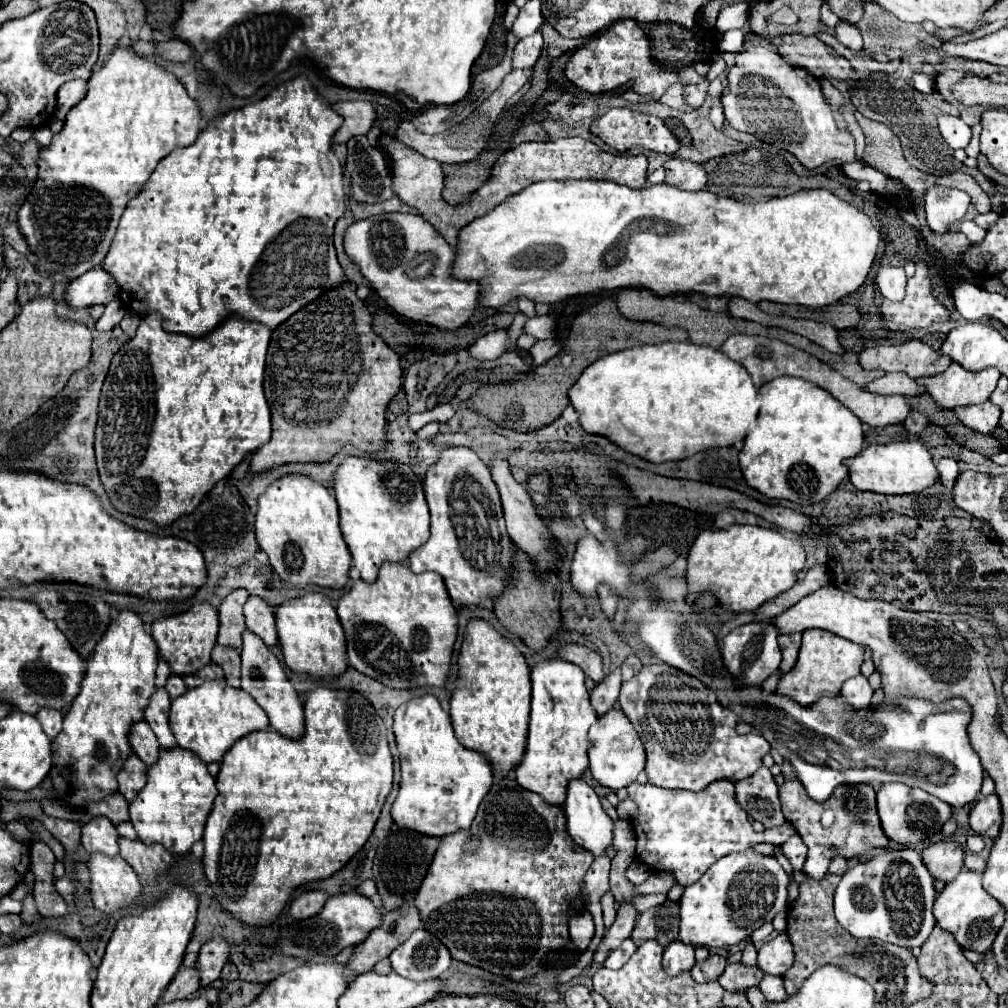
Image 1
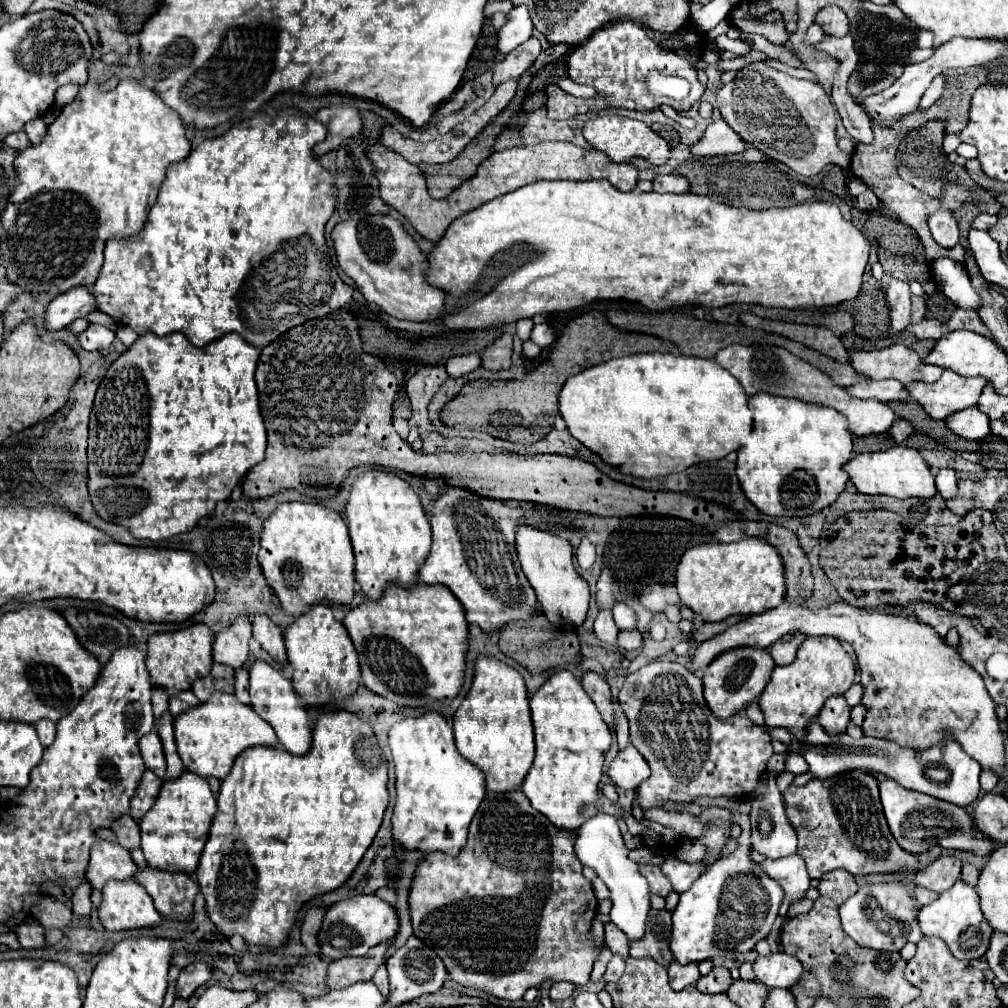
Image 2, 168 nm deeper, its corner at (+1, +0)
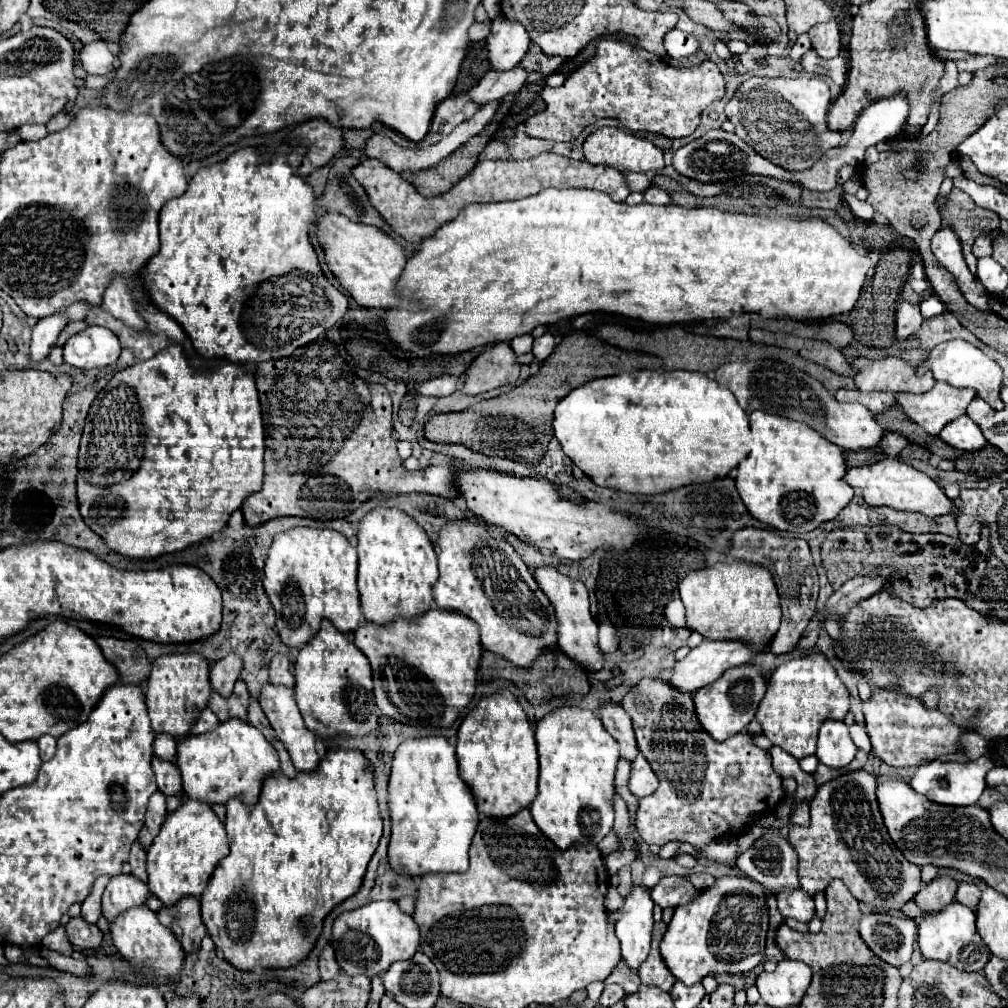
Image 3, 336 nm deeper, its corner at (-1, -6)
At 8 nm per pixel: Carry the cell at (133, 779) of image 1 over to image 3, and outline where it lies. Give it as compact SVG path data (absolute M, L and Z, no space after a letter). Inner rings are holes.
M158 790L150 796L148 810L146 810L146 820L144 820L144 826L138 834L138 842L142 842L144 848L148 848L152 844L152 840L156 838L164 816L166 816L166 796Z

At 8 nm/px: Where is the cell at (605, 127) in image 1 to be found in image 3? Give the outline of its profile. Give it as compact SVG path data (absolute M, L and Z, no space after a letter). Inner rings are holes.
M604 126L594 130L584 140L584 156L590 164L606 164L620 172L648 172L648 170L662 170L664 168L664 152L656 148L652 142L634 136L632 132L626 132L616 126Z

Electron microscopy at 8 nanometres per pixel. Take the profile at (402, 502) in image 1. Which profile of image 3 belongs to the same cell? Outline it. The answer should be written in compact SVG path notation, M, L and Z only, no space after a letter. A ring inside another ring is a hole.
M378 506L370 510L362 520L358 528L358 590L360 590L360 604L362 614L368 622L392 622L396 616L416 618L430 608L434 602L432 598L432 586L438 580L438 566L436 566L436 552L428 538L428 534L410 518L408 514L402 514L402 510L390 506Z

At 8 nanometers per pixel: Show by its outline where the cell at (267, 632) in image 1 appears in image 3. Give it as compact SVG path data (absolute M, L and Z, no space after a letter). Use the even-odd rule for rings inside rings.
M274 654L270 662L270 682L284 684L284 686L294 686L294 674L292 674L292 664L284 654Z

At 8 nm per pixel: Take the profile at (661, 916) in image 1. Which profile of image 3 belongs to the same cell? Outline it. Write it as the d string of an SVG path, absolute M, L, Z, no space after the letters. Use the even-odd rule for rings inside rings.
M656 922L654 932L652 932L652 950L650 950L646 962L642 962L642 966L638 968L638 976L644 984L654 984L654 986L670 992L676 978L674 978L674 974L670 974L668 966L664 964L664 960L660 956L660 942L662 942L664 932L666 932L666 924Z

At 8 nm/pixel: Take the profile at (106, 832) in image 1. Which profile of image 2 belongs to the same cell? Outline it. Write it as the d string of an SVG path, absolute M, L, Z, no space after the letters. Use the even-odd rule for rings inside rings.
M98 840L92 848L86 872L86 880L96 890L102 890L108 880L130 880L134 874L136 864L126 848L120 848L120 844L112 844L108 840Z

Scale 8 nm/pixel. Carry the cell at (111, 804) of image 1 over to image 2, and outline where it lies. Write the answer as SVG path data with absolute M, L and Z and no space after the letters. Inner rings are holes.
M122 816L120 820L116 820L112 832L118 836L120 846L124 846L126 850L140 848L140 826L130 816Z

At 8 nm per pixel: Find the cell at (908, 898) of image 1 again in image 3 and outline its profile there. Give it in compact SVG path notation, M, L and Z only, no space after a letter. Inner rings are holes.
M886 912L862 914L858 932L868 948L892 966L902 966L912 956L912 944L918 928L914 920L890 916Z

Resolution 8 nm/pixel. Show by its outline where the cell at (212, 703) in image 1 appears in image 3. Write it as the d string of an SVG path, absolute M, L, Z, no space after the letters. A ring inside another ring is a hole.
M228 718L228 720L220 722L212 732L198 734L198 736L188 734L186 738L180 738L178 740L176 764L180 768L184 792L188 794L188 798L208 802L210 806L216 804L216 802L226 804L226 800L234 798L234 796L242 798L246 804L254 804L258 800L258 794L260 794L262 778L272 774L274 770L280 770L278 752L274 750L274 746L262 736L262 732L258 728L254 728L246 720L238 720L238 718Z

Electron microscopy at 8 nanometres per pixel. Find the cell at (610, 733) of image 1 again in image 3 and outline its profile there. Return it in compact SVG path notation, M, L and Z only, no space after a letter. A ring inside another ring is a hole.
M638 754L638 758L632 762L628 788L636 798L644 798L658 788L658 778L642 754Z

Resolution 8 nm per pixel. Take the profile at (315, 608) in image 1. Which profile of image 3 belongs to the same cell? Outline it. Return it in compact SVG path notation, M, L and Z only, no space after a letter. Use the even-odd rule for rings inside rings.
M324 618L314 638L300 648L294 662L294 678L296 704L312 732L320 736L364 736L378 728L378 714L374 714L372 670L368 658L354 646L350 636L338 632L330 620Z

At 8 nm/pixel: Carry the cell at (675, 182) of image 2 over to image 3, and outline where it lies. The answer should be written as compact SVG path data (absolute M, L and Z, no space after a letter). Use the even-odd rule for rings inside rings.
M650 186L648 192L644 192L644 200L648 204L670 204L670 194L658 186Z

